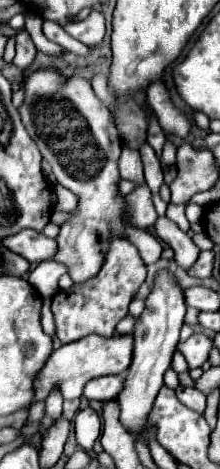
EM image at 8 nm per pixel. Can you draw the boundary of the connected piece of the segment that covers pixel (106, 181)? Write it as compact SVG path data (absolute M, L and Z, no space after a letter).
M45 67L29 69L23 75L21 85L25 99L17 111L27 133L37 143L43 159L49 161L55 179L79 195L79 205L75 209L77 215L61 225L61 233L57 237L59 251L53 259L67 265L75 283L83 283L99 273L109 247L109 235L123 233L137 245L146 265L159 261L163 251L161 243L149 231L131 229L129 223L123 221L125 201L117 189L121 143L117 139L117 129L113 129L111 111L101 99L97 99L91 83L83 77L63 77L57 69Z

